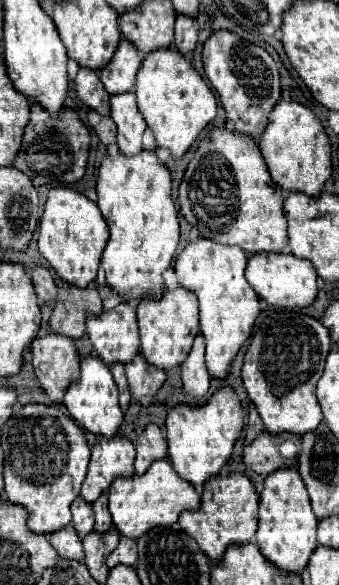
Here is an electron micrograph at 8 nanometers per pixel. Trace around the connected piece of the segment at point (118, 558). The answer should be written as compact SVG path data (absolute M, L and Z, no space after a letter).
M129 538L119 540L119 546L107 558L109 568L115 568L117 564L125 564L125 566L131 566L131 568L137 566L137 542L135 540L129 540Z

